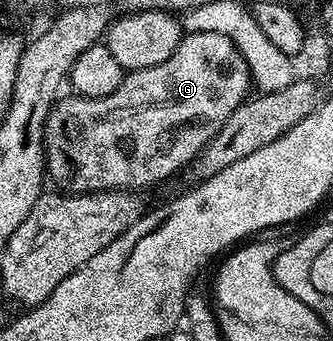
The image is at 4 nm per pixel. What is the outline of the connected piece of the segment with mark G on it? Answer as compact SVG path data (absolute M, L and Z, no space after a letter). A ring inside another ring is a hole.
M220 32L183 33L176 52L172 52L172 56L168 56L168 60L164 60L164 64L153 66L152 68L140 68L139 70L129 71L123 77L120 88L116 88L116 92L112 92L112 96L104 96L103 98L84 98L81 96L69 96L70 98L66 98L67 96L59 97L50 110L50 115L46 121L45 173L48 175L49 181L51 178L58 185L55 187L65 195L93 194L95 192L145 191L145 186L154 186L157 182L162 182L165 178L172 177L177 170L178 173L185 171L193 158L216 136L216 132L220 132L220 128L224 128L228 116L232 116L232 112L236 112L238 105L246 101L251 90L252 79L248 64L244 60L244 56L240 56L236 44L232 44L232 40L228 40L228 36L220 36Z

